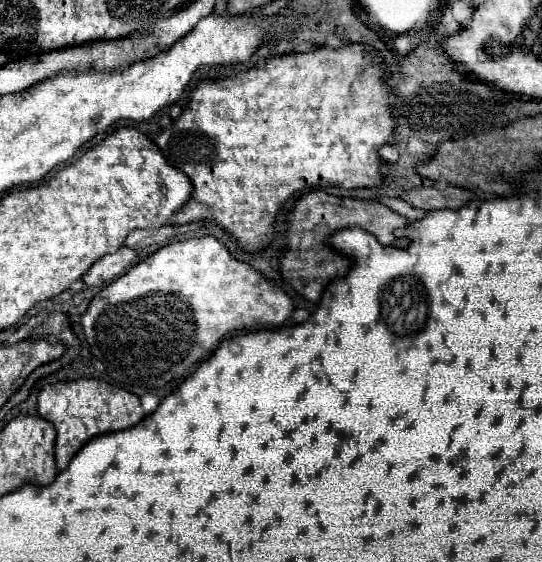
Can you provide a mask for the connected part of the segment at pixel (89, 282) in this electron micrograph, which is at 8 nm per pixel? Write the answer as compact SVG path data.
M121 247L119 251L105 255L97 263L93 263L91 269L83 275L83 283L87 287L97 287L97 285L109 283L111 279L117 279L119 275L123 275L131 267L135 257L137 257L135 249Z

